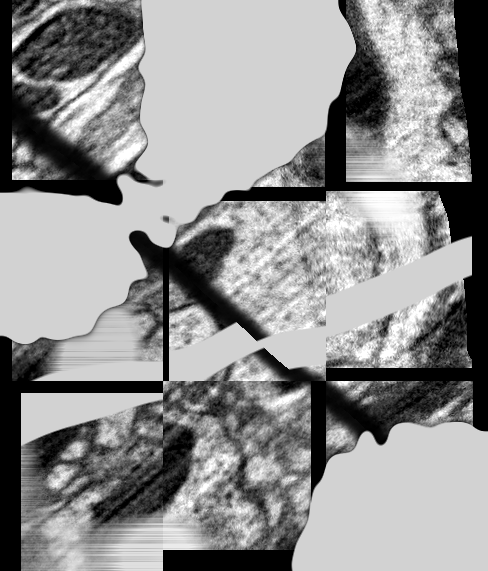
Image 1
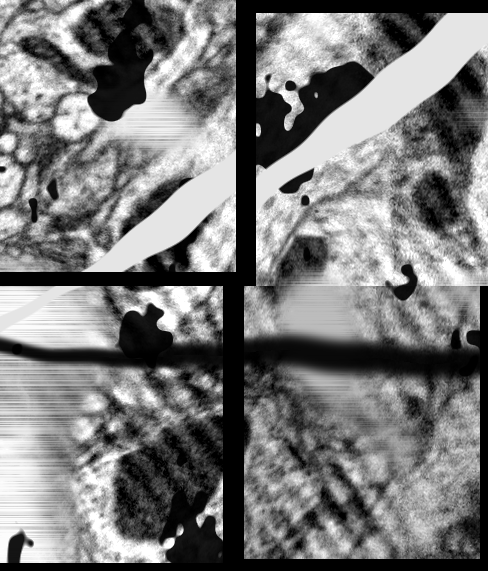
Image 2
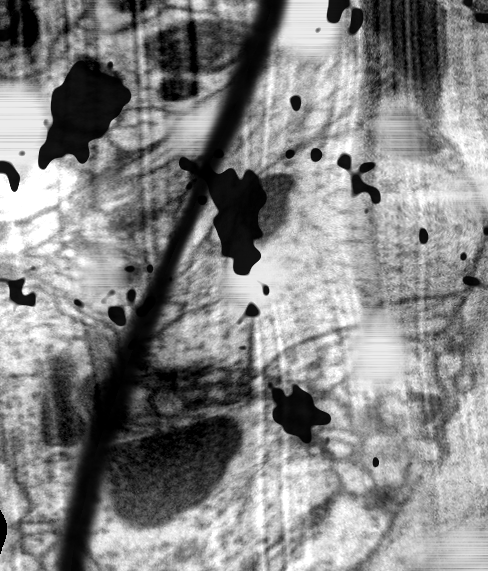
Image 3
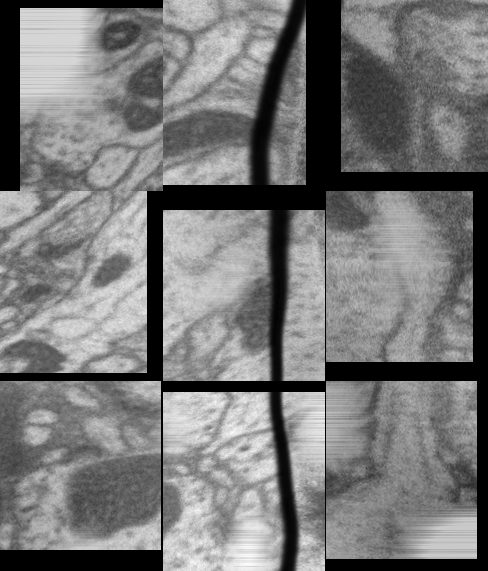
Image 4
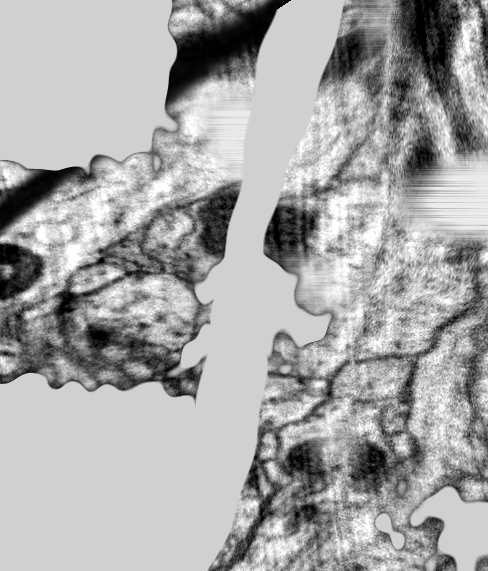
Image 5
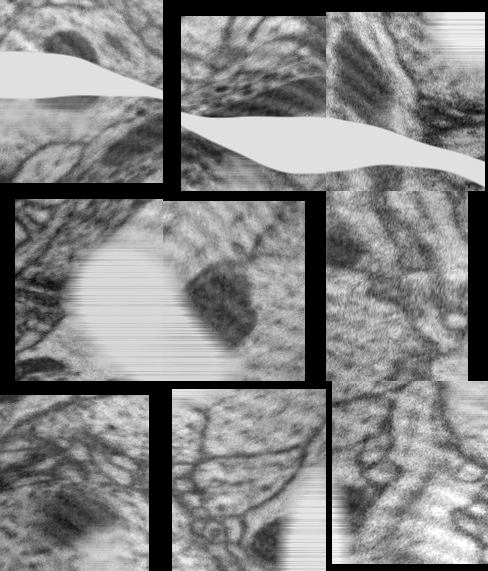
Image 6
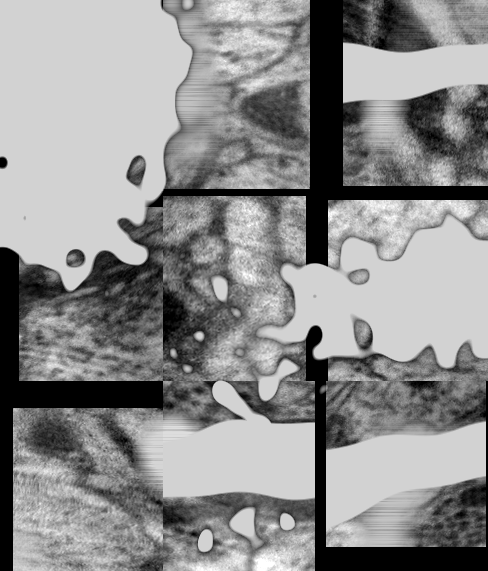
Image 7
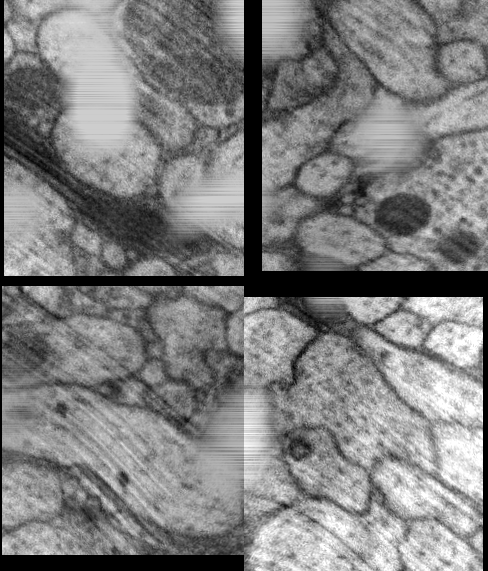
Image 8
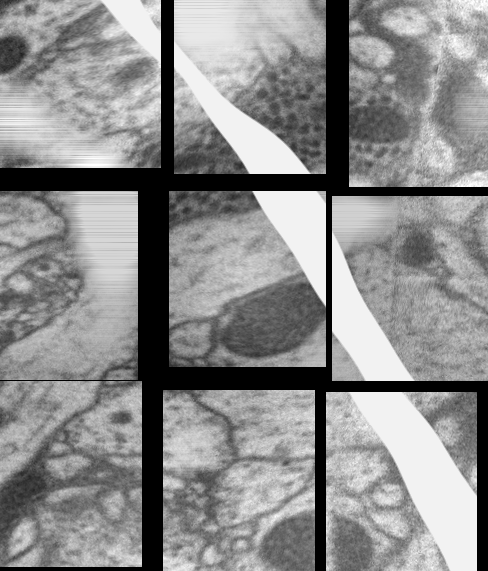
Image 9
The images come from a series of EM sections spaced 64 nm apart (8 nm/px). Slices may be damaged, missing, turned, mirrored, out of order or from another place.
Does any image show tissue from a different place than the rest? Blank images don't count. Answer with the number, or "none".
8

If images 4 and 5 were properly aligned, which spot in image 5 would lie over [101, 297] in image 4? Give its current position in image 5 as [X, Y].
[78, 202]

